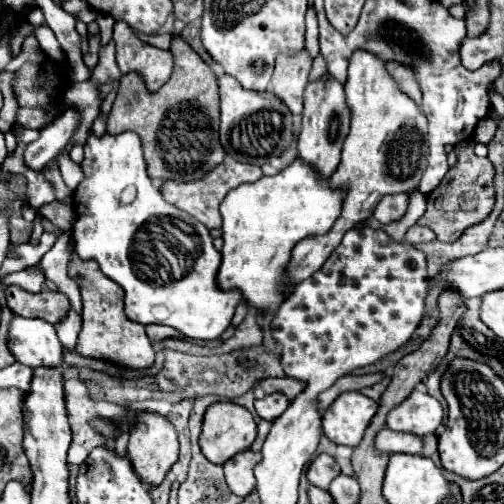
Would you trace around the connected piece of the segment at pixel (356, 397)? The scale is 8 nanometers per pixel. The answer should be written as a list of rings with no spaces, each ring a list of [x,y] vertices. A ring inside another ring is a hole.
[[[344,392],[322,416],[324,434],[336,444],[354,448],[362,440],[376,410],[378,404],[362,392]]]

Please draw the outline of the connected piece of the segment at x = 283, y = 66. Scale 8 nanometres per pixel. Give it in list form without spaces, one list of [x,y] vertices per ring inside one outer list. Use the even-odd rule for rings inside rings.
[[[306,50],[294,56],[280,56],[270,82],[270,92],[276,94],[292,114],[302,114],[304,86],[308,84],[308,74],[312,68],[312,58]]]

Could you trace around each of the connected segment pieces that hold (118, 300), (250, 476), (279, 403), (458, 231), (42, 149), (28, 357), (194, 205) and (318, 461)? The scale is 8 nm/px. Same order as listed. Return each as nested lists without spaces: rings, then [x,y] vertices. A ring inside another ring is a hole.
[[[76,254],[70,256],[70,268],[68,274],[82,276],[84,282],[80,282],[80,292],[84,300],[82,310],[82,330],[78,336],[76,350],[80,356],[96,358],[110,362],[118,368],[126,370],[144,370],[154,366],[154,350],[152,344],[144,332],[144,326],[138,326],[136,322],[130,322],[124,314],[124,290],[122,286],[116,286],[108,276],[100,274],[96,262],[80,262]]]
[[[244,450],[238,452],[234,458],[230,458],[224,464],[224,474],[226,474],[226,482],[228,488],[232,490],[232,494],[236,496],[246,496],[254,490],[256,486],[256,478],[254,478],[254,466],[260,462],[260,454],[252,452],[252,450]]]
[[[266,394],[262,400],[256,400],[256,412],[260,418],[264,420],[276,420],[280,414],[284,414],[284,410],[288,408],[288,398],[284,394]]]
[[[460,142],[456,144],[458,164],[448,170],[440,186],[428,194],[428,210],[416,222],[418,226],[428,226],[436,232],[440,242],[456,242],[470,226],[484,222],[494,206],[494,166],[488,158],[478,158],[474,154],[474,142]]]
[[[76,108],[64,110],[50,126],[46,126],[40,132],[40,138],[36,142],[30,142],[26,146],[24,164],[30,170],[42,170],[70,142],[78,126],[78,120],[80,120],[80,112]]]
[[[14,316],[8,330],[8,350],[20,364],[62,366],[62,344],[56,330],[46,320],[28,320]],[[34,322],[34,324],[32,324]]]
[[[224,158],[224,162],[220,166],[216,166],[210,174],[206,174],[202,180],[194,180],[194,182],[164,182],[160,186],[160,192],[164,194],[164,198],[168,198],[170,204],[178,206],[180,210],[188,212],[190,216],[194,216],[196,220],[200,220],[206,228],[220,228],[222,226],[222,216],[220,216],[220,202],[224,200],[224,196],[238,188],[240,184],[246,184],[246,182],[256,182],[262,178],[262,170],[260,166],[252,166],[252,164],[242,164],[242,162],[236,162],[234,158]]]
[[[328,454],[316,456],[316,458],[310,462],[308,470],[306,470],[306,476],[308,476],[310,484],[314,484],[314,486],[318,486],[318,488],[324,488],[324,490],[330,486],[330,482],[332,482],[338,474],[340,474],[340,468],[338,468],[336,460],[334,460],[332,456],[328,456]]]

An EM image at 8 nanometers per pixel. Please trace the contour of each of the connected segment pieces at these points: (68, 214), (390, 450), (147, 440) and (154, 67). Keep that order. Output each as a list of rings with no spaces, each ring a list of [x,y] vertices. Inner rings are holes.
[[[56,200],[50,202],[50,204],[44,204],[40,208],[40,212],[46,220],[50,220],[54,226],[58,226],[60,230],[66,230],[66,232],[70,232],[74,222],[76,222],[74,208],[70,204],[62,204],[62,202],[56,202]]]
[[[382,428],[376,434],[374,440],[376,454],[420,454],[422,450],[422,438],[414,434],[404,434],[404,432],[392,432],[388,428]]]
[[[142,412],[136,430],[128,440],[128,458],[132,460],[132,468],[136,468],[136,476],[148,486],[160,486],[166,472],[178,460],[178,434],[166,416],[154,412]]]
[[[116,22],[114,42],[116,42],[116,62],[122,74],[128,72],[140,74],[150,92],[160,90],[160,86],[170,78],[172,54],[140,42],[126,22]]]

